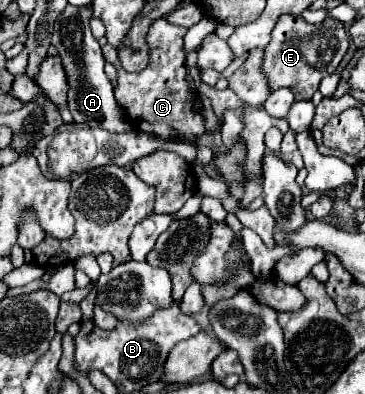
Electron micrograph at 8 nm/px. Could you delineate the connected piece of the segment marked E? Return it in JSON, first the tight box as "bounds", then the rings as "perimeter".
{"bounds":[263,16,347,100],"perimeter":[[[283,16],[271,34],[269,46],[265,48],[263,72],[269,78],[271,90],[289,86],[295,94],[295,100],[311,100],[321,78],[335,72],[347,48],[347,32],[341,22],[325,18],[321,24],[307,24],[303,18]]]}

